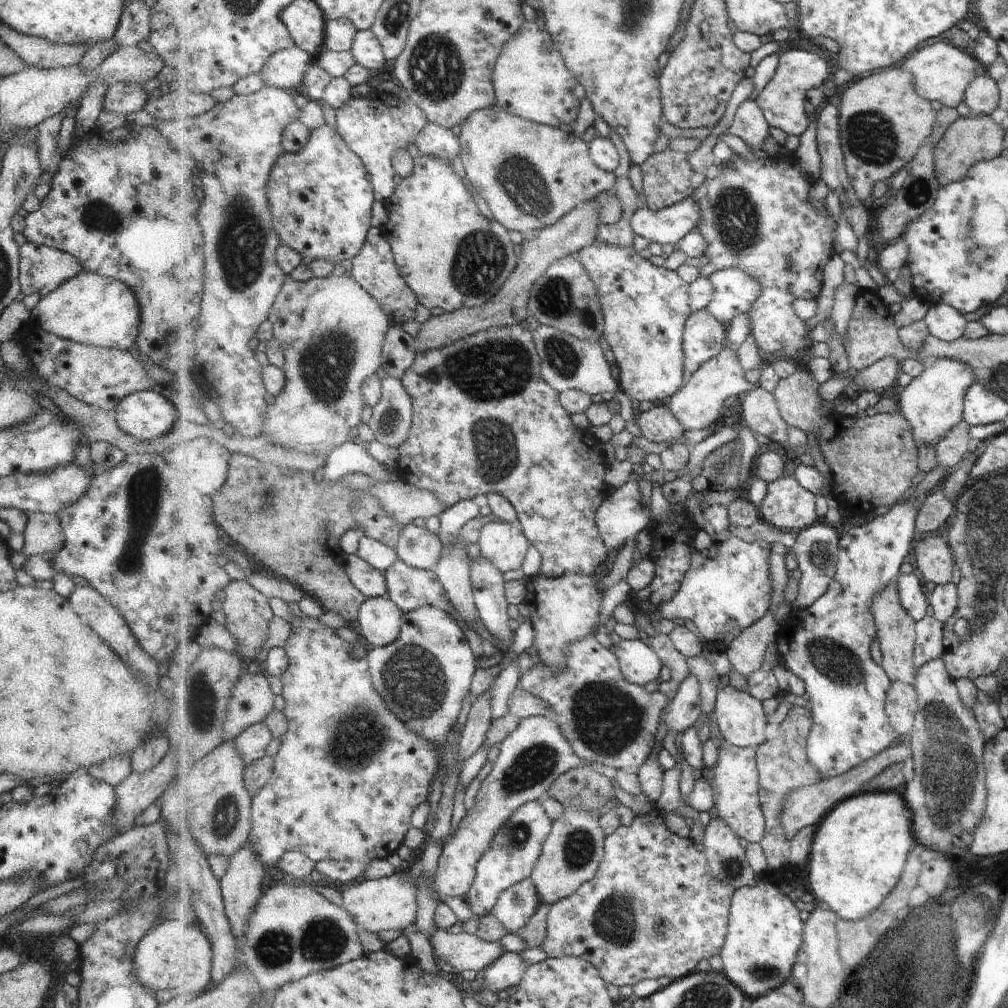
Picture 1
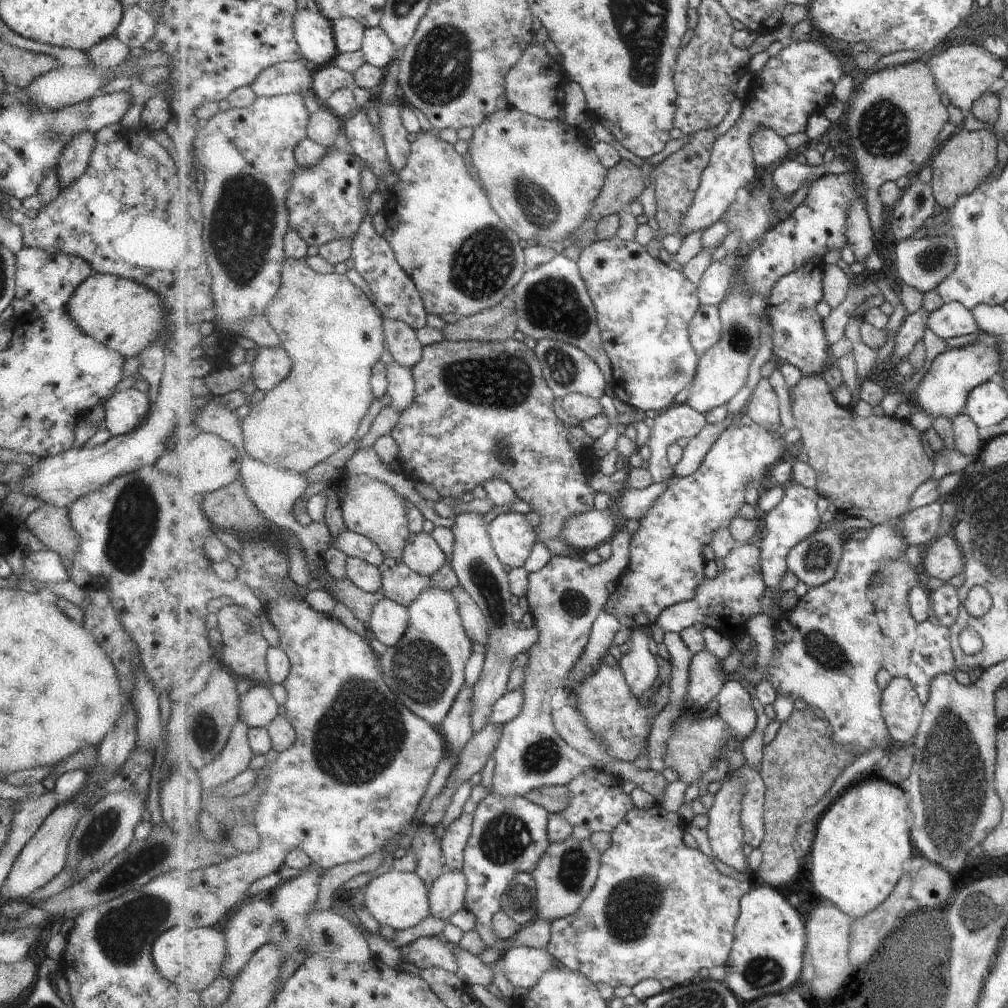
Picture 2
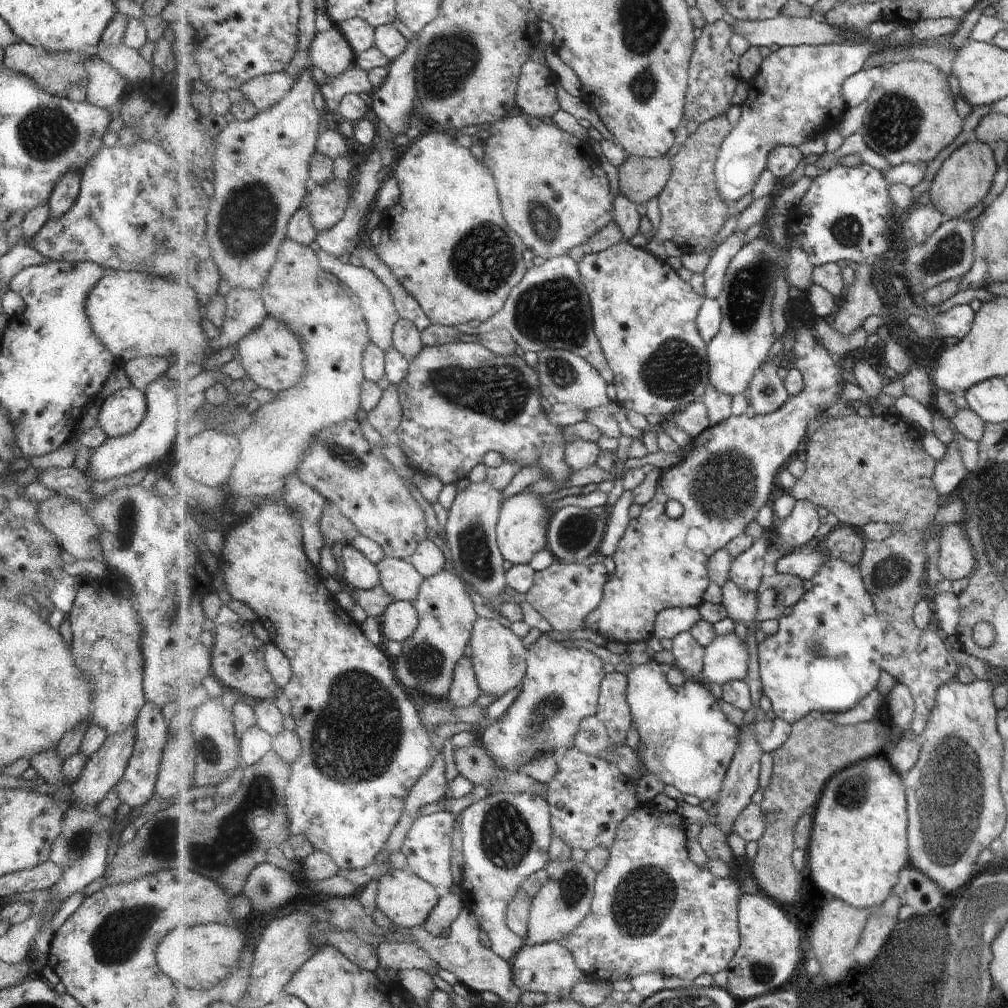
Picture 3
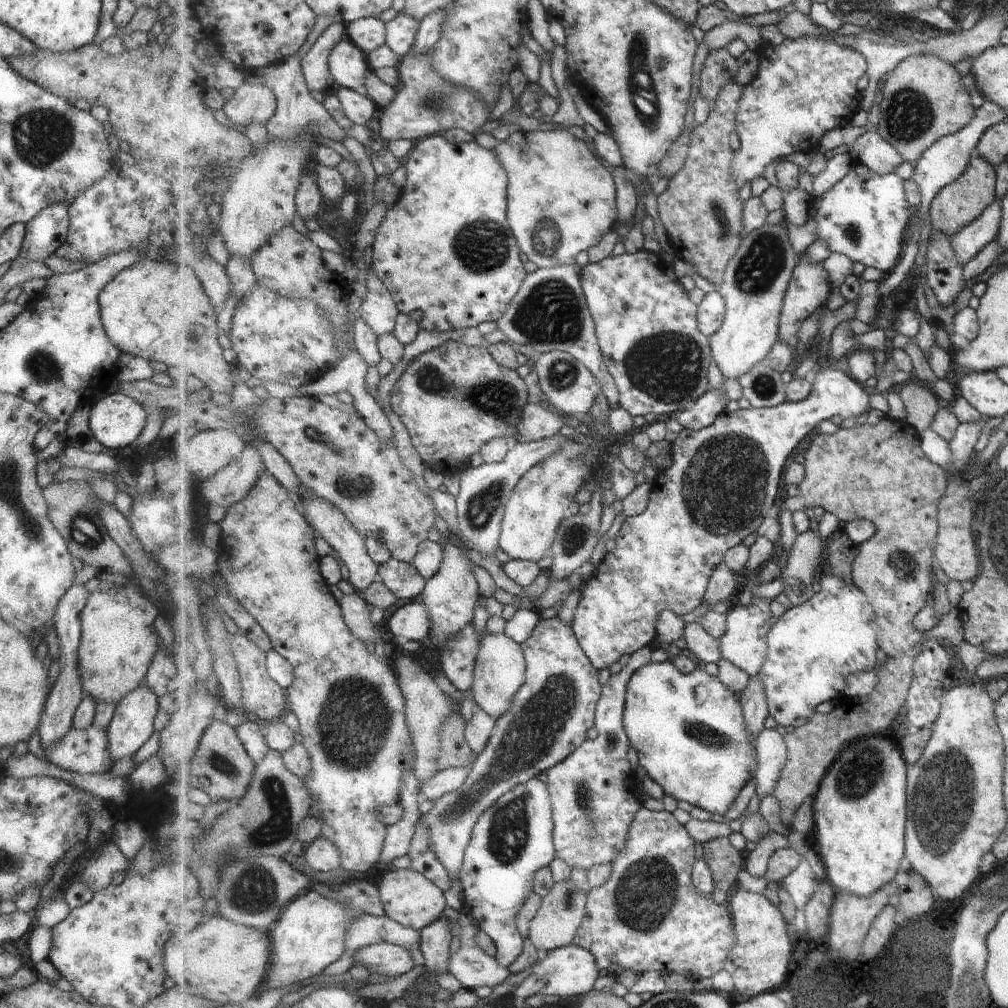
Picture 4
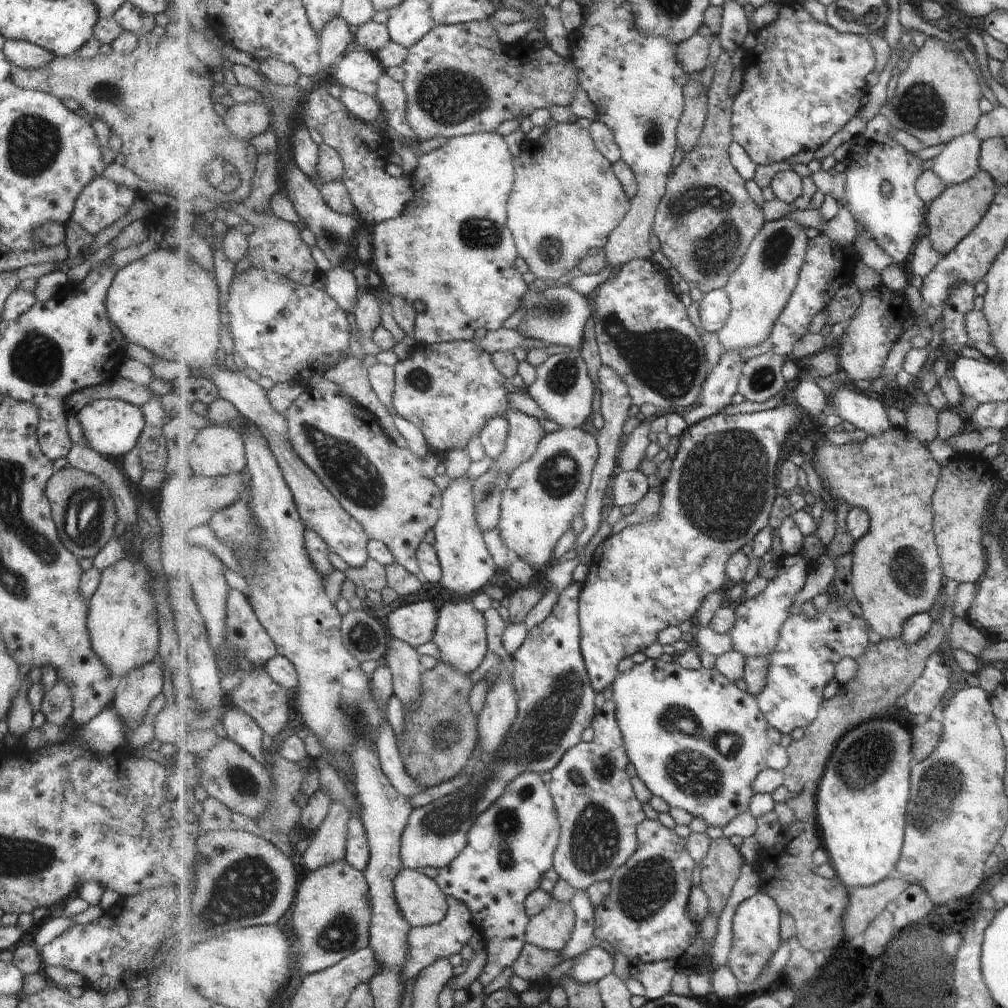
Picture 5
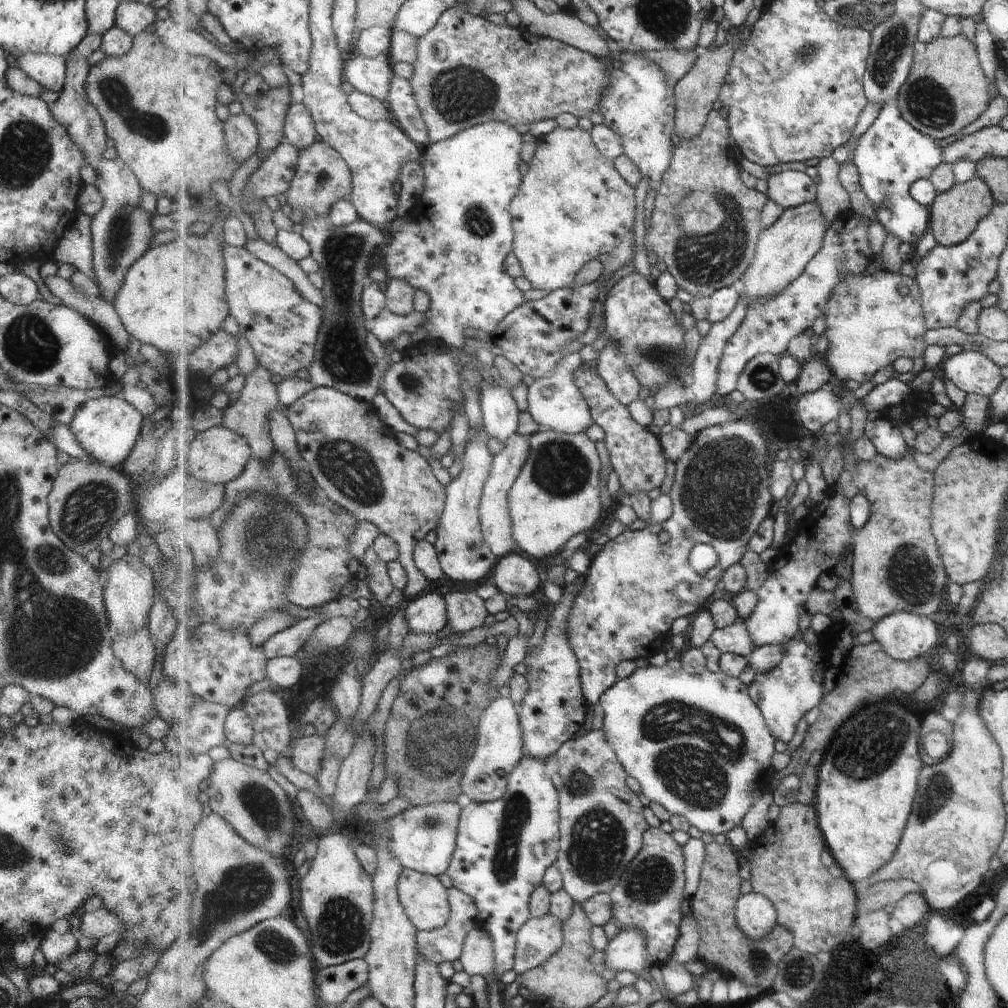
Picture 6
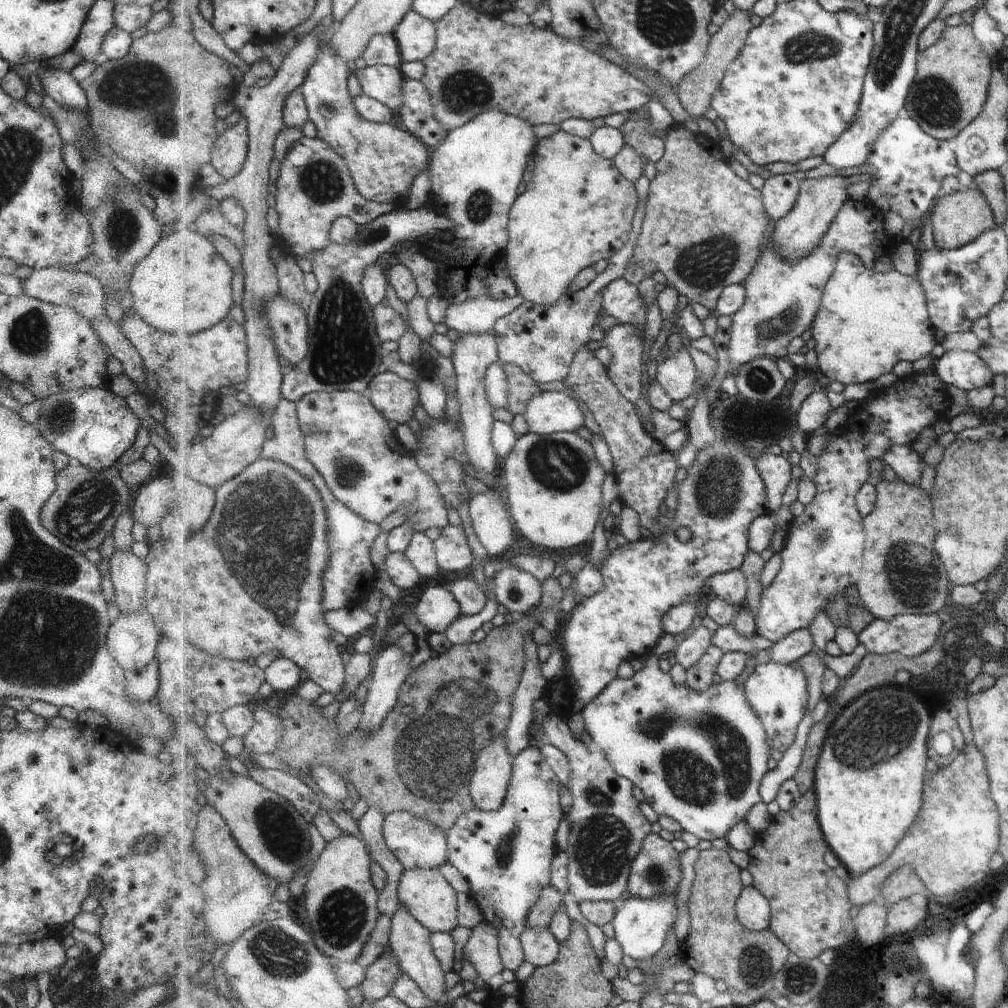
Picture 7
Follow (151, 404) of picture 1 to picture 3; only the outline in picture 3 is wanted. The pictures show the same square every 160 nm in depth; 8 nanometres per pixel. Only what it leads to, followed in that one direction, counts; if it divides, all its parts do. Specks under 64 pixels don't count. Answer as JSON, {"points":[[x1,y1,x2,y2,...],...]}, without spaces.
{"points":[[134,387,117,390,102,400,95,425,105,432,106,437,129,434,141,423,145,410,146,401,142,391]]}

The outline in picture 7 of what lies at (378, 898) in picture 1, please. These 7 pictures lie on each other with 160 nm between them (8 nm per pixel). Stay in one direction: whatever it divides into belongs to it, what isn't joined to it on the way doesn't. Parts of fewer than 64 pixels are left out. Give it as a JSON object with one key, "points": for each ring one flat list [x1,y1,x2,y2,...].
{"points":[[405,869,398,884,401,904,432,933,450,933,459,926,457,894,438,869]]}

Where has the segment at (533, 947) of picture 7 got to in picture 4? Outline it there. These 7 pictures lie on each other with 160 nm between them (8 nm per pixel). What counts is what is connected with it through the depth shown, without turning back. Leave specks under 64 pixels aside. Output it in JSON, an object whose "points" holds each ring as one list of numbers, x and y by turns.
{"points":[[572,878,556,883,551,894,542,897,541,908,530,924,530,939,537,950,552,951,571,945,587,914,588,893,583,892]]}

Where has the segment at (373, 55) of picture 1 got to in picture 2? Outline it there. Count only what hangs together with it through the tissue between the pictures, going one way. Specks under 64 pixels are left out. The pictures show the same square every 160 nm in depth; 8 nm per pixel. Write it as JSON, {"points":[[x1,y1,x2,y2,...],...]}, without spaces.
{"points":[[370,27,365,30,362,52,368,63,378,68,389,68,393,63,397,48,392,38,381,27]]}

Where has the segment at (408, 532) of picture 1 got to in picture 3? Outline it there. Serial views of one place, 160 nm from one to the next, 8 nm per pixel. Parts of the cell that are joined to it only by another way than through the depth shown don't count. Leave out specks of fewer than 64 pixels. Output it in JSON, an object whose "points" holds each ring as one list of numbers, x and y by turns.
{"points":[[427,540,417,546,416,554,408,562,427,579,448,569,448,561,448,554,442,546,436,540]]}

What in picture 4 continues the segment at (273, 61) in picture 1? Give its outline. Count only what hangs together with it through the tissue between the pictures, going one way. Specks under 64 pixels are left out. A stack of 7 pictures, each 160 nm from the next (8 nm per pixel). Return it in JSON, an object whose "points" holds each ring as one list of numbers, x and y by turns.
{"points":[[245,83,236,91,236,98,217,105,226,122,243,129,250,124,266,125,276,113,277,97,269,87]]}

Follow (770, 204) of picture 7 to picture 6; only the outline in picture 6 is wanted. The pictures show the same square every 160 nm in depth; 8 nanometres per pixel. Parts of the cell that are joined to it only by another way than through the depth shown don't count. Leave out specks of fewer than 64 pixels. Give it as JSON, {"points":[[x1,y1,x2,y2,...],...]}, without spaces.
{"points":[[781,171,767,181,769,200,784,209,811,202,818,196,819,184,801,171]]}

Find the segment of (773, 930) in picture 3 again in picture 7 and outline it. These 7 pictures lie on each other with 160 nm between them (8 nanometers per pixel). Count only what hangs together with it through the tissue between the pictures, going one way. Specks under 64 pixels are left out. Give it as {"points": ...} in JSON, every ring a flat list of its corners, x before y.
{"points":[[753,884,744,887,736,904,736,915,749,930,762,931,772,924,772,906]]}

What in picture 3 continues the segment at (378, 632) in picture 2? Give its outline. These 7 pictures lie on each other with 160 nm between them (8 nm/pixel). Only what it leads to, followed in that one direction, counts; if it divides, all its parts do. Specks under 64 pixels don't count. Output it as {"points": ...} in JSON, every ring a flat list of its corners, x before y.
{"points":[[395,600,387,606,387,610,379,619,379,624,384,640,403,643,417,632,419,614,413,603]]}

